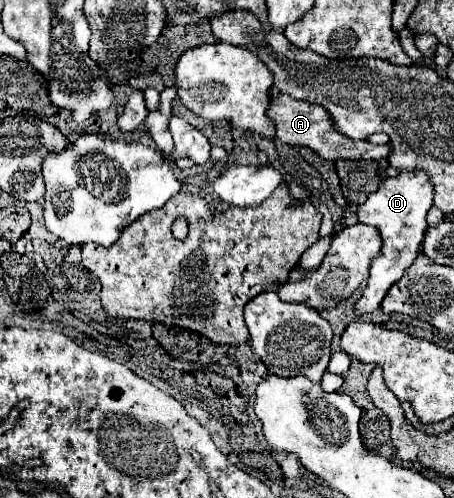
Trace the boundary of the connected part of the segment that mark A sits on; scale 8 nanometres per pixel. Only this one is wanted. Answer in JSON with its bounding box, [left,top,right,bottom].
[268,93,392,161]

